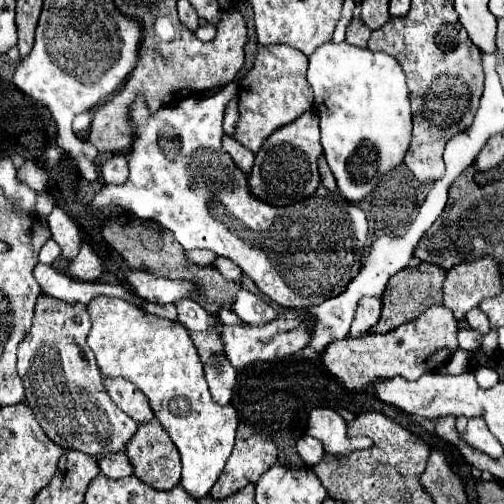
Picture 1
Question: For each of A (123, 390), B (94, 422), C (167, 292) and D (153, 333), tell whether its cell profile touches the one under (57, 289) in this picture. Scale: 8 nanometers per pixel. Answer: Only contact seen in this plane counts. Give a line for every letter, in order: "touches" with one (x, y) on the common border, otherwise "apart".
A: apart
B: touches (63, 299)
C: touches (137, 296)
D: touches (116, 297)

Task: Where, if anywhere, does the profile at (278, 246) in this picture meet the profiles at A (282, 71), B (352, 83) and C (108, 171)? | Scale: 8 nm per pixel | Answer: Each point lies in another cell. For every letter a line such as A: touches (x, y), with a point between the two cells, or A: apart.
A: touches (237, 108)
B: touches (345, 197)
C: touches (128, 173)

